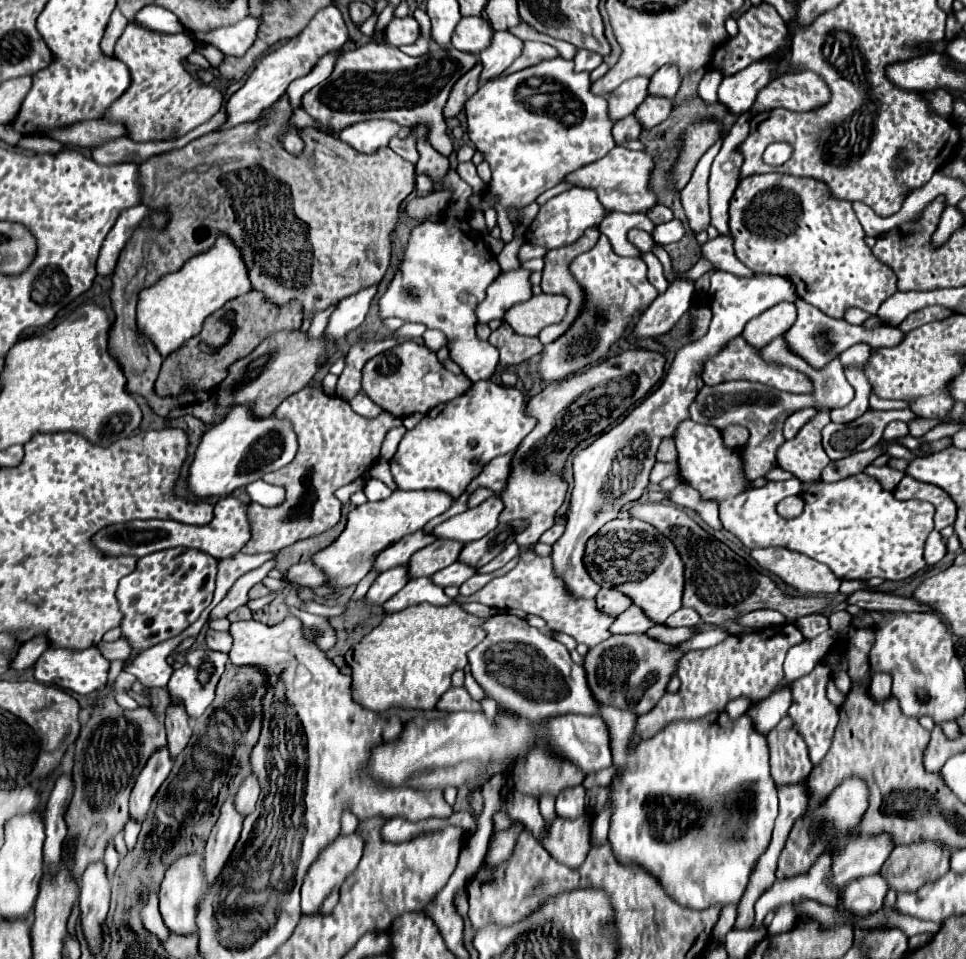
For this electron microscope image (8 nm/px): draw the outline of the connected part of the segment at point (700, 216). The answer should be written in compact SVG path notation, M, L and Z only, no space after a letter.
M715 142L703 158L697 162L691 182L681 190L681 202L685 208L685 214L689 218L691 230L697 234L701 228L707 230L709 226L709 202L707 202L707 180L709 180L709 168L713 158L717 156L721 148L721 142Z

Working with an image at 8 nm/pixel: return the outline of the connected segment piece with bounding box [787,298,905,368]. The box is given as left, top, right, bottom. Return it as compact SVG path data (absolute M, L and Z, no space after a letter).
M797 298L797 308L799 308L799 316L797 316L795 324L787 330L787 344L795 354L805 358L815 368L823 368L829 360L837 358L843 350L847 350L853 344L865 342L871 348L891 348L891 346L897 346L899 342L903 342L903 338L905 338L905 332L901 332L899 328L893 328L893 326L865 328L865 326L851 326L845 320L835 320L835 318L823 314L821 310L817 310L815 306L803 302L801 298Z

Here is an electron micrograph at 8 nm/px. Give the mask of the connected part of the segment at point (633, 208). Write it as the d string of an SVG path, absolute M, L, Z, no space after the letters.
M615 146L605 158L587 164L573 174L569 174L565 180L575 184L575 186L585 186L593 188L597 192L599 202L607 210L617 210L617 212L647 212L657 204L657 194L649 190L649 180L651 180L651 170L655 168L655 162L649 158L645 152L633 152L621 146Z

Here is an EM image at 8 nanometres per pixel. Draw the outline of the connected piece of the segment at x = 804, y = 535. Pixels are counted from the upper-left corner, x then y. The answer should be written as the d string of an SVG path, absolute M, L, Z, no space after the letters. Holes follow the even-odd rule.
M685 420L677 428L675 444L681 478L699 490L701 496L711 496L719 502L723 528L737 536L749 550L769 546L787 548L827 564L841 580L869 580L875 576L905 580L925 568L923 546L933 530L935 512L929 502L901 502L865 472L835 483L805 484L793 477L747 490L749 482L741 472L741 450L725 448L717 428ZM805 493L808 500L804 500L802 517L787 520L777 514L775 506L785 496Z

